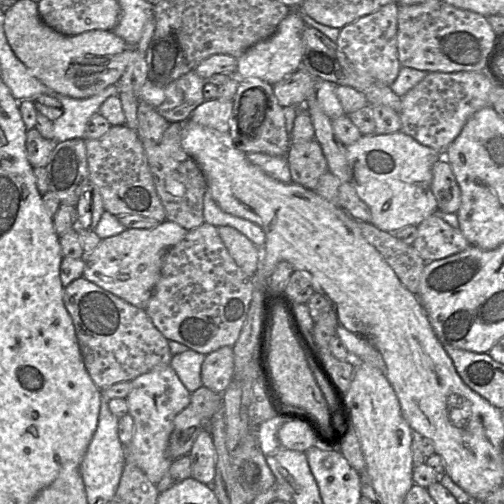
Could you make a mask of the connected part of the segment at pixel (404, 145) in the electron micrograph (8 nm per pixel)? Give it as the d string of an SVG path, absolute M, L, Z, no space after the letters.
M399 131L384 135L362 135L355 143L347 146L346 151L349 183L359 198L370 208L371 223L378 229L394 233L407 226L418 226L438 210L437 200L432 191L432 169L435 163L444 157L434 149Z

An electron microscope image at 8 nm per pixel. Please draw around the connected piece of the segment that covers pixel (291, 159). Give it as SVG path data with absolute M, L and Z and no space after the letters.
M315 140L291 142L287 153L292 182L314 190L320 177L328 171L327 161Z

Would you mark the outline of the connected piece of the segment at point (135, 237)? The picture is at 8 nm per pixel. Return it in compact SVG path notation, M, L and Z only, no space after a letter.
M165 220L155 228L126 229L118 235L102 239L91 253L86 253L82 277L126 302L146 309L160 278L166 252L179 243L188 232L179 224Z

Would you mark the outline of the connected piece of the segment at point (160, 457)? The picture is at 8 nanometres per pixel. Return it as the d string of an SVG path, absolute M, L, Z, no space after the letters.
M165 365L133 379L126 400L128 413L134 420L134 434L130 443L124 446L125 463L136 465L156 485L173 462L168 457L168 445L174 419L190 404L191 393L180 381L174 369L170 365Z

